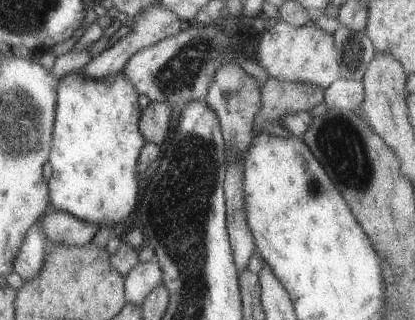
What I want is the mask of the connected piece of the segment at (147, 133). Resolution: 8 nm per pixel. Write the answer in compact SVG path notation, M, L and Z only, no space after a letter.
M151 102L142 111L139 126L143 139L155 145L163 145L171 129L172 106L168 102Z

